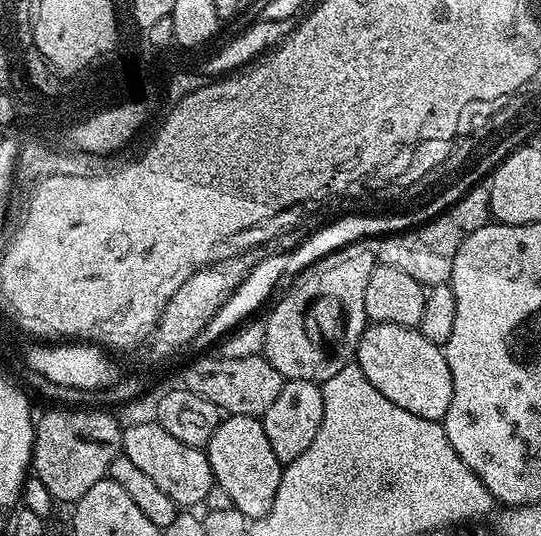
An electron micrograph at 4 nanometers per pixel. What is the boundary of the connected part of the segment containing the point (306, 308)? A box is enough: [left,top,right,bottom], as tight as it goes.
[262,240,375,383]

